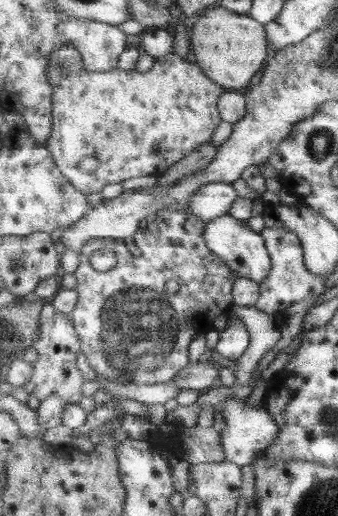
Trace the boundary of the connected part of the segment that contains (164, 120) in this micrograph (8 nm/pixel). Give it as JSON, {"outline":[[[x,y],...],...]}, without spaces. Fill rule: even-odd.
{"outline":[[[73,45],[61,47],[52,53],[50,57],[50,65],[48,66],[48,75],[51,84],[54,86],[54,106],[53,106],[53,121],[54,128],[50,134],[49,140],[45,145],[49,148],[51,154],[54,155],[54,161],[57,163],[59,170],[71,181],[77,190],[82,191],[83,194],[100,193],[107,184],[121,183],[129,178],[137,178],[137,176],[154,176],[158,178],[164,175],[171,166],[183,160],[188,154],[193,153],[203,144],[211,143],[215,131],[222,121],[222,115],[218,109],[218,100],[222,94],[227,92],[225,88],[219,86],[217,82],[213,82],[203,71],[198,63],[188,62],[187,59],[181,56],[169,53],[162,57],[154,58],[152,67],[145,73],[137,71],[121,70],[119,68],[113,69],[111,72],[91,72],[85,68],[79,70],[75,64],[75,56],[77,56],[77,49]],[[86,156],[94,156],[99,160],[99,165],[93,172],[81,171],[79,164]]]}

